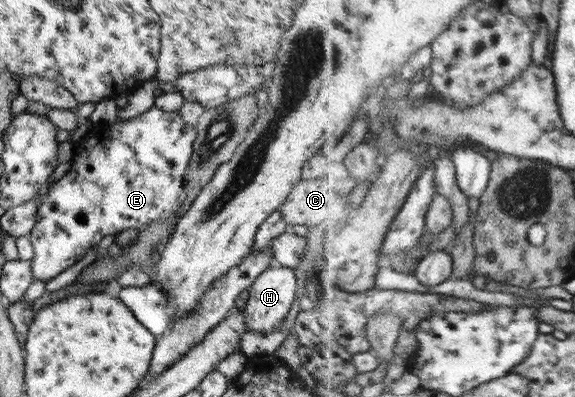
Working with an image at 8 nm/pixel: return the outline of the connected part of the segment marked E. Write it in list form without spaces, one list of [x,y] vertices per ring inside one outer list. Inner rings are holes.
[[[153,105],[144,113],[128,121],[118,120],[108,129],[99,134],[89,134],[85,141],[80,142],[82,160],[74,159],[63,178],[48,188],[35,213],[34,227],[28,234],[33,249],[30,259],[33,281],[39,279],[44,286],[49,279],[79,261],[106,235],[125,229],[138,230],[151,221],[172,217],[184,198],[184,170],[190,161],[195,136],[194,129],[182,121],[178,111],[162,111]]]

